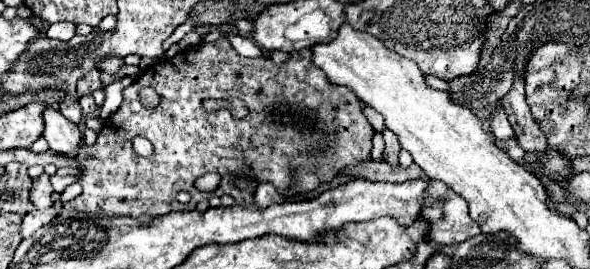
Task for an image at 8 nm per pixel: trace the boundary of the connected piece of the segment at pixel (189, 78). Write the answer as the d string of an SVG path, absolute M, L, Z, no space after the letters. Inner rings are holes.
M219 38L217 42L203 44L199 48L191 48L187 52L177 54L171 60L153 64L129 88L123 90L123 104L105 122L105 128L101 130L95 146L79 148L77 160L81 164L79 170L81 170L83 192L77 198L65 202L63 206L65 210L83 212L89 216L107 216L107 218L131 216L139 220L141 224L147 224L153 218L169 214L173 210L191 210L191 206L195 206L199 200L209 198L211 194L199 192L193 186L193 182L205 172L219 172L221 184L213 194L215 196L229 194L235 198L235 202L239 202L239 206L251 204L255 186L263 182L273 184L283 196L299 196L299 194L317 190L325 184L331 184L345 168L365 162L373 148L371 144L373 136L375 136L375 130L363 114L363 102L355 96L355 92L351 92L351 88L337 86L333 82L329 84L325 72L311 62L311 48L293 52L287 64L279 66L269 56L257 56L253 60L243 58L233 50L227 38ZM143 86L151 86L163 96L163 102L159 108L155 110L143 108L143 104L139 102L139 90ZM229 96L237 96L247 102L247 108L249 108L247 118L237 120L229 114L229 110L219 110L219 112L203 110L203 100L229 98ZM281 102L287 104L293 112L299 108L311 110L315 114L315 128L283 124L277 120L269 122L267 114L273 112L275 106L279 106ZM135 136L145 136L147 140L151 140L155 148L151 162L145 162L145 160L139 162L139 156L131 148L131 140ZM237 178L255 180L255 184L251 184L251 188L243 188L237 184ZM181 190L191 192L193 196L191 204L183 206L175 200L177 192Z

